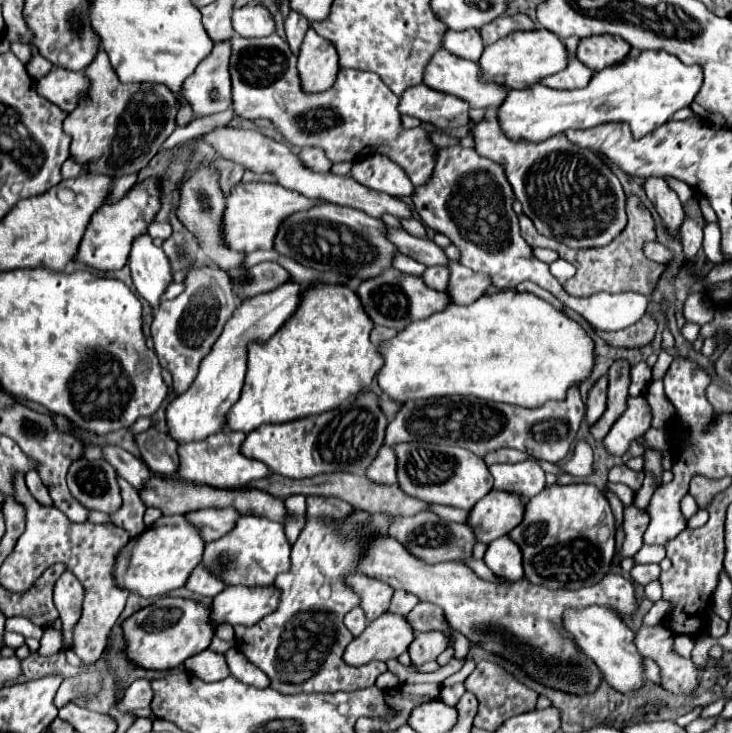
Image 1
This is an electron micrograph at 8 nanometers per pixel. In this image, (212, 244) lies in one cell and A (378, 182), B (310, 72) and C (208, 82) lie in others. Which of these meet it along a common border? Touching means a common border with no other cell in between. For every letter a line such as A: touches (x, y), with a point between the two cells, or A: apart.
A: apart
B: apart
C: apart

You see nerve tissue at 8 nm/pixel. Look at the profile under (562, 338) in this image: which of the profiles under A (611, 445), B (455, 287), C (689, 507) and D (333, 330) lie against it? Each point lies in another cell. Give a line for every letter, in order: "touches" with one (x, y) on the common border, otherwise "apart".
A: apart
B: touches (471, 302)
C: apart
D: touches (381, 366)

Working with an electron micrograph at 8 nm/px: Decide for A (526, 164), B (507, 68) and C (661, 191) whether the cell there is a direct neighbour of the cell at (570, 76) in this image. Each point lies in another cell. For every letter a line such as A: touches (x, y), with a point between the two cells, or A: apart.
A: apart
B: touches (557, 72)
C: apart

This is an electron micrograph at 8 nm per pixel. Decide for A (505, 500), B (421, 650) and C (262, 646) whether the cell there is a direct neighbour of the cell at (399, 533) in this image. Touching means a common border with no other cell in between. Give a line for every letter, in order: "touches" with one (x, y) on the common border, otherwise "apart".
A: touches (473, 531)
B: apart
C: touches (391, 526)

